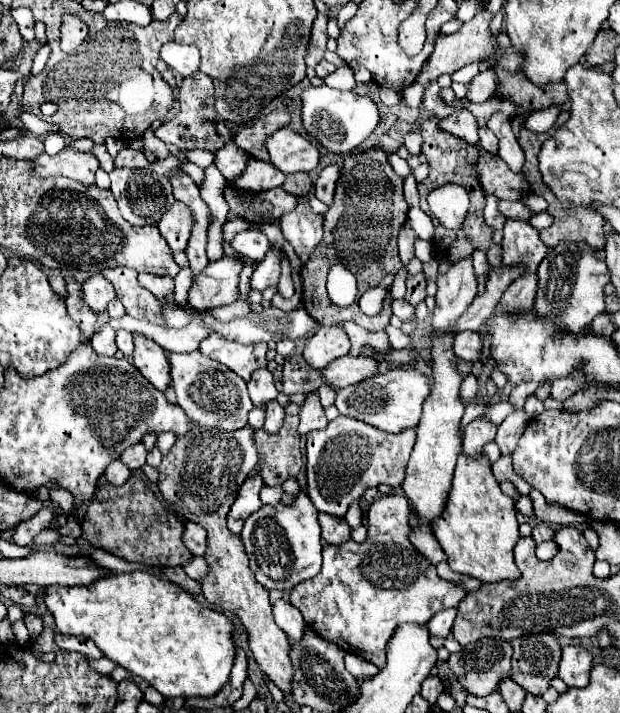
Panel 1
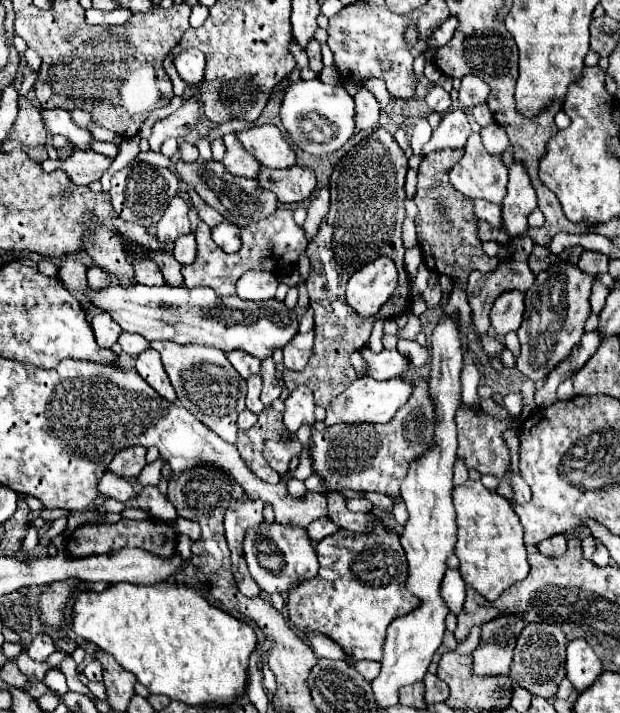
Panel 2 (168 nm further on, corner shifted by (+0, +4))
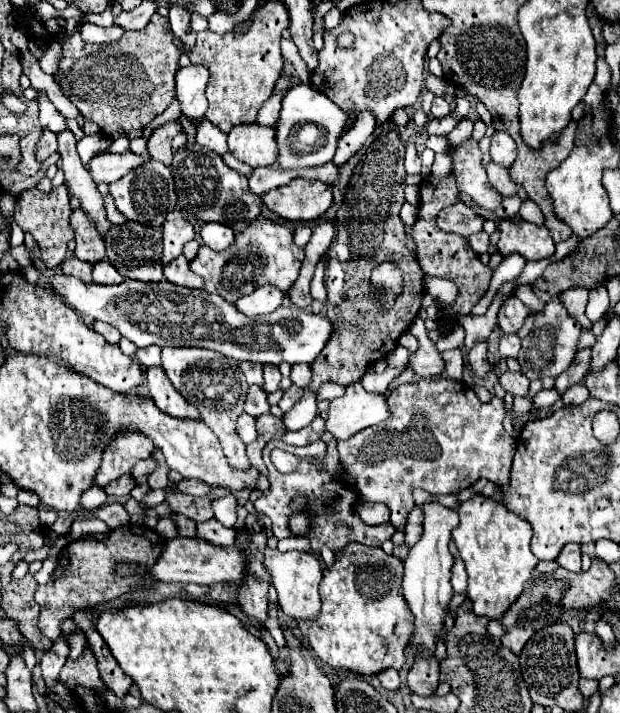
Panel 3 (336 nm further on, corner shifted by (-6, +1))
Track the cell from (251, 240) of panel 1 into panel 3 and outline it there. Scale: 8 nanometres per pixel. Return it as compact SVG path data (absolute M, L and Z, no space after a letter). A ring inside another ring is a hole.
M207 222L201 228L201 240L205 246L209 246L211 250L227 250L233 246L235 242L235 232L225 226L225 224L217 224L217 222Z

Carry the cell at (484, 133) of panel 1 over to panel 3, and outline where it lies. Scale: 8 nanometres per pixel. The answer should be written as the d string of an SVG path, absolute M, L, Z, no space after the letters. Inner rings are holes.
M495 132L491 136L491 158L499 166L509 168L517 158L517 144L507 132Z

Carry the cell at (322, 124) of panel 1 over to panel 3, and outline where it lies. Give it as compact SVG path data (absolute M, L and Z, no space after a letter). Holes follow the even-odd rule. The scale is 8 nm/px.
M311 84L293 86L283 96L283 108L277 124L277 146L279 146L277 164L289 170L289 168L323 166L331 162L337 150L337 142L347 126L349 116L315 86Z

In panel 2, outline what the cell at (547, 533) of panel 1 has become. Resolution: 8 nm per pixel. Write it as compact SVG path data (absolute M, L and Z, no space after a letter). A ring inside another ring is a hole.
M555 535L539 543L539 553L547 557L561 557L567 551L567 539L563 535Z

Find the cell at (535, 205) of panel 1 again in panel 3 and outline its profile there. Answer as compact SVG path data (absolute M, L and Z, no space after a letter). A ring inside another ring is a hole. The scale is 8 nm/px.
M501 218L499 220L499 250L503 256L519 252L529 260L551 258L555 254L553 238L545 226L535 226L523 218Z

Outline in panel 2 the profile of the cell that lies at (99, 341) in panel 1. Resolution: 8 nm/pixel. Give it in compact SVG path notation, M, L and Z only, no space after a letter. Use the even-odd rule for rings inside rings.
M99 313L93 317L91 327L95 331L95 339L99 343L99 347L111 347L113 343L117 343L119 335L121 335L121 327L109 317L109 313Z

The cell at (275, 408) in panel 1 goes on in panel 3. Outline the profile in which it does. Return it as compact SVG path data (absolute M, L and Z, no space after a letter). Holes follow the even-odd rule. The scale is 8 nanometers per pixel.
M267 364L267 366L263 366L263 370L265 370L265 386L263 386L263 390L267 394L279 390L279 384L281 384L281 372L279 372L279 368Z

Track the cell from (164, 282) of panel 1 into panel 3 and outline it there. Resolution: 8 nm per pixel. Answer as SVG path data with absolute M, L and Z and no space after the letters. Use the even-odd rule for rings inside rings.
M127 222L121 228L113 226L113 236L109 236L105 246L107 246L107 260L125 278L141 280L141 282L161 282L163 280L163 270L161 270L161 230L153 230L153 228L145 228L143 224Z

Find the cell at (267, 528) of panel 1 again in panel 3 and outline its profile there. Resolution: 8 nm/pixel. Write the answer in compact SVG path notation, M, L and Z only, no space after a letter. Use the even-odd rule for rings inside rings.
M265 548L263 566L273 578L273 586L279 594L279 606L287 616L291 616L295 620L317 616L317 612L321 608L319 582L321 582L323 574L321 574L321 560L315 554L297 552L297 550L279 552L279 550L273 550L273 548Z

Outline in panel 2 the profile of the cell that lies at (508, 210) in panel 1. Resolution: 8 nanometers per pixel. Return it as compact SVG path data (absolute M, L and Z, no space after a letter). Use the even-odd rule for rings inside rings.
M479 199L479 201L473 201L473 209L475 209L475 217L479 221L487 221L491 227L501 229L503 221L501 221L501 207L499 205Z

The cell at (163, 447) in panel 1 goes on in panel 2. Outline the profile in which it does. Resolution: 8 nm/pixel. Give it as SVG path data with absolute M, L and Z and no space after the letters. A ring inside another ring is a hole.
M159 457L155 462L147 464L137 479L140 481L143 487L147 485L158 485L161 478L161 469L165 461L162 457Z

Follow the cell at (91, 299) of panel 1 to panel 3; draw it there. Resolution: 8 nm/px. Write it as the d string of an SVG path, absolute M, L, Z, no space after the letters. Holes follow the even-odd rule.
M99 260L93 264L93 282L95 284L121 284L123 280L125 278L107 260Z

